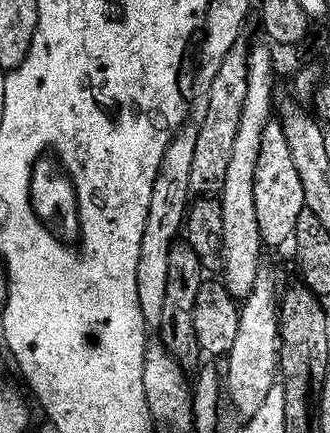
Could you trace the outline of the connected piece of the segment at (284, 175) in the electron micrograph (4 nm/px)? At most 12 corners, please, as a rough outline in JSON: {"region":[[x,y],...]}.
{"region":[[284,125],[262,132],[254,170],[260,239],[293,239],[302,178]]}

